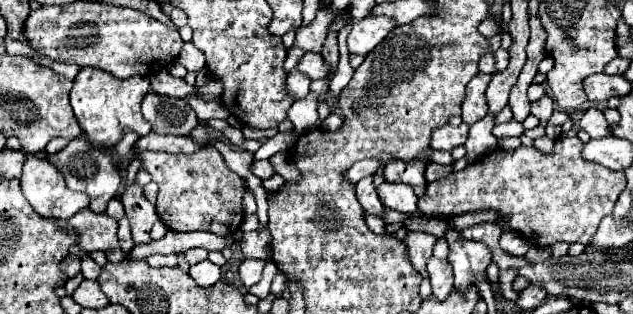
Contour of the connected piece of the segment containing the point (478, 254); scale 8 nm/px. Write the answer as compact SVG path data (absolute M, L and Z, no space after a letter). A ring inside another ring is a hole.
M448 230L444 234L450 254L448 260L454 268L454 286L466 290L466 286L475 285L476 279L487 278L486 268L492 262L492 252L488 246L472 240L464 240L458 230Z

